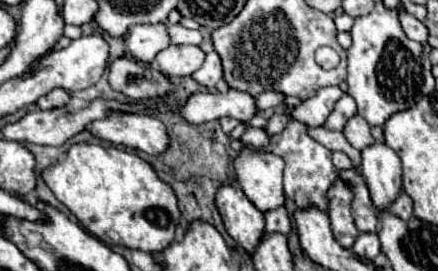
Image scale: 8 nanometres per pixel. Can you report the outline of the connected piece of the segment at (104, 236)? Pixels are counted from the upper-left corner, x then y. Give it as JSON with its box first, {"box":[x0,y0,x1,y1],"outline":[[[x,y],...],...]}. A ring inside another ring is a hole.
{"box":[41,142,181,253],"outline":[[[80,142],[67,151],[65,161],[43,169],[41,177],[53,195],[79,219],[79,223],[107,245],[125,245],[129,249],[157,253],[169,247],[175,239],[175,227],[181,217],[175,193],[155,175],[151,165],[139,159],[134,152],[113,145],[103,147],[98,143]]]}

